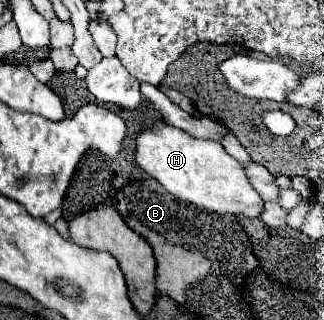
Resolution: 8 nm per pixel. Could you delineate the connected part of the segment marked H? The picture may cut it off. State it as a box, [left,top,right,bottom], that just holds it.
[136,123,264,219]

